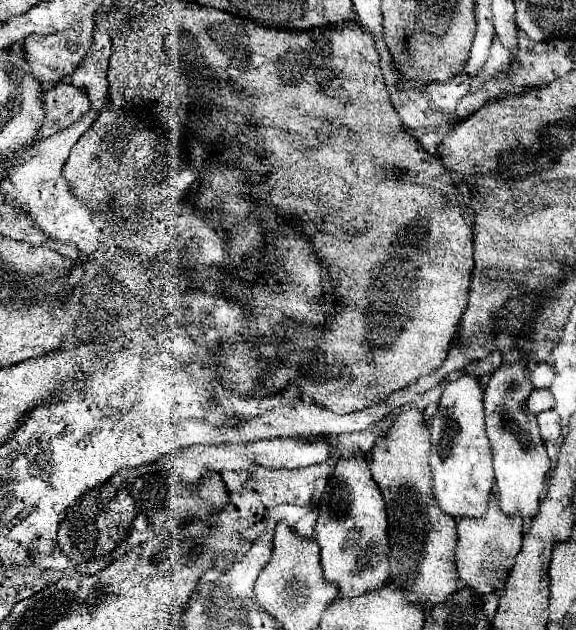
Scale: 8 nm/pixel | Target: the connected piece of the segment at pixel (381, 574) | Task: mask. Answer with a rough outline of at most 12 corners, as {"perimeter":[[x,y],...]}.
{"perimeter":[[341,458],[319,502],[323,576],[343,598],[389,578],[385,502]]}

